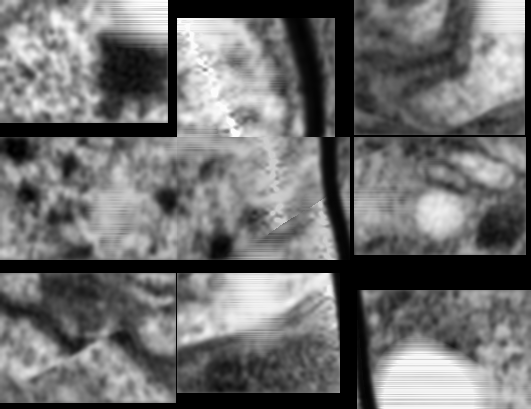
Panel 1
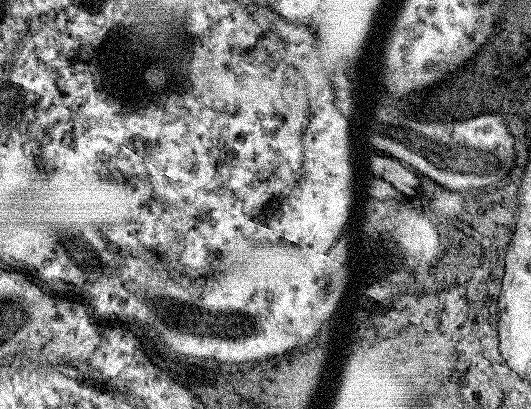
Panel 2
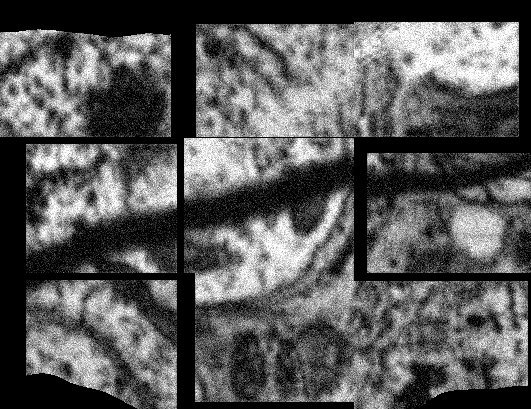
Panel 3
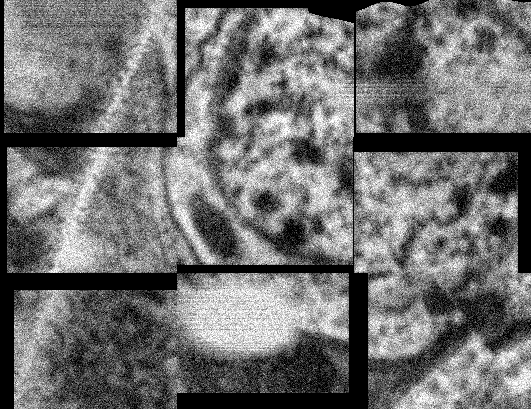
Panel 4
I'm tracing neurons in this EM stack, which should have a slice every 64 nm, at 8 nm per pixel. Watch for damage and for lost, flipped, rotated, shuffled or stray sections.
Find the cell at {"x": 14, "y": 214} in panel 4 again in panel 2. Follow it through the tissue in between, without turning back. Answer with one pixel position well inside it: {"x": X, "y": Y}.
{"x": 381, "y": 166}

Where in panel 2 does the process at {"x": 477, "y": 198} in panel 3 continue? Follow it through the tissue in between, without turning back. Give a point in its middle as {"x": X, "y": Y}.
{"x": 378, "y": 189}

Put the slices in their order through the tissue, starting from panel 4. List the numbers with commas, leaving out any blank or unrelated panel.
4, 1, 3, 2

